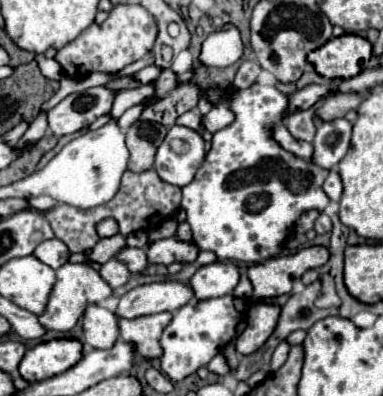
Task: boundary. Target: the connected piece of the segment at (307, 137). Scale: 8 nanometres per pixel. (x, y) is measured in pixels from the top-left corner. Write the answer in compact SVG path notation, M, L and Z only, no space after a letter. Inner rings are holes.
M320 99L314 107L308 109L308 111L302 111L302 113L294 113L294 115L290 115L288 119L286 119L286 127L288 127L288 131L296 137L296 139L300 139L300 141L312 141L314 139L314 111L316 107L320 107L322 103L325 101L324 99Z

